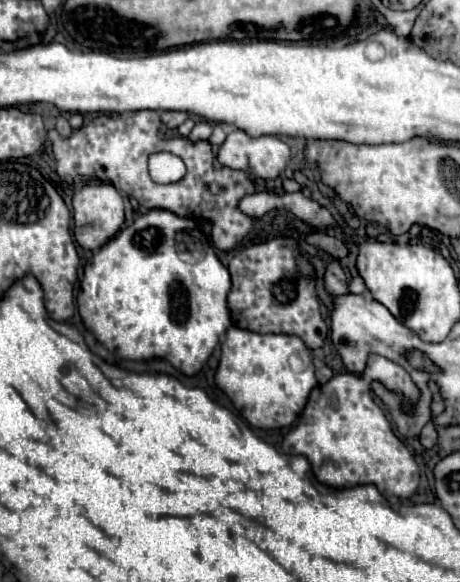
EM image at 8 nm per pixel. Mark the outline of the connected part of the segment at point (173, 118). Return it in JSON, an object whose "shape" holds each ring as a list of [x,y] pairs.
{"shape":[[[164,111],[162,113],[162,123],[170,129],[180,127],[186,119],[188,119],[188,113],[180,113],[180,111]]]}

